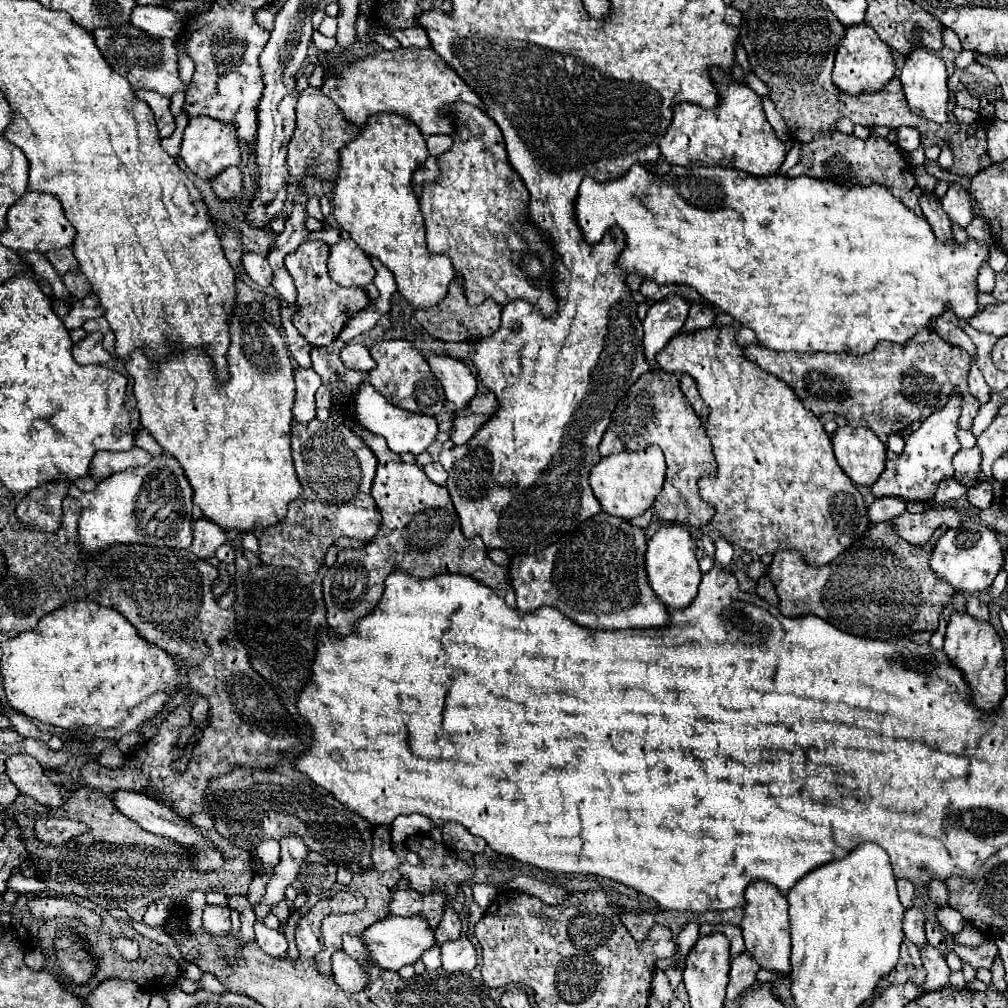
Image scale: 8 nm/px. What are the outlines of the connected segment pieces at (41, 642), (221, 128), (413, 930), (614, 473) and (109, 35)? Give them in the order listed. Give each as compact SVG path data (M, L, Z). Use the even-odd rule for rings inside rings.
M73 600L63 604L49 616L41 618L35 630L1 640L1 650L1 676L7 702L17 712L51 726L79 730L89 736L115 742L133 734L141 736L141 724L155 718L181 684L179 666L173 656L167 656L165 650L141 640L133 624L129 624L129 620L125 620L117 610L99 606L91 600Z
M209 116L191 118L185 128L185 134L183 134L179 156L197 178L213 180L213 176L221 174L225 168L239 166L239 162L241 162L241 148L239 148L239 140L237 140L237 130L233 128L233 124L223 124L223 122L213 120Z
M389 916L389 918L373 924L371 928L367 928L363 932L363 942L369 948L371 956L377 960L377 964L381 968L393 970L393 972L401 970L403 966L415 964L425 950L429 950L437 944L433 928L429 928L429 924L423 916L407 916L407 918Z
M647 446L641 452L623 450L619 454L609 454L601 458L593 466L589 474L589 482L595 492L595 498L601 502L605 512L631 520L653 506L653 500L661 492L665 482L665 468L667 466L663 460L663 452L655 446Z
M129 22L121 24L121 26L113 26L113 28L97 28L97 32L93 32L93 38L95 38L95 44L101 50L105 62L117 74L127 78L133 90L155 90L167 98L181 90L187 92L187 88L179 80L177 52L175 52L173 40L153 38Z

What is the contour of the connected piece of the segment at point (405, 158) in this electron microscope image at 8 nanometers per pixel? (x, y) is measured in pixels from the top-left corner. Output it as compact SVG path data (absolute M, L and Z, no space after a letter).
M393 112L369 116L351 144L339 152L339 176L333 184L333 216L341 228L363 248L377 256L395 276L403 298L415 308L429 308L443 300L453 280L453 266L447 256L431 254L425 244L425 224L419 200L411 188L411 176L429 156L421 130Z

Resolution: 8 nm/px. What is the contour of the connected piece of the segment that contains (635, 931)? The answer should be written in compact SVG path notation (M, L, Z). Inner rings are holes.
M623 912L623 914L621 914L621 922L623 922L625 928L633 934L635 940L643 942L657 920L653 920L653 918L647 916L647 914L629 914L629 912Z

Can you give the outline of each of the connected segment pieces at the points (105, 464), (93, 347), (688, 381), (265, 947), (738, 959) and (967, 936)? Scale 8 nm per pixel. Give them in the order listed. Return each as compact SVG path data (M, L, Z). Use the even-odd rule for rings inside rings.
M133 446L127 452L107 452L107 450L103 450L103 452L97 452L93 456L89 476L95 478L95 480L105 480L115 472L121 472L121 470L127 470L127 468L133 468L133 466L143 466L149 460L151 460L151 454L143 448L137 448L137 446Z
M87 334L81 342L73 346L73 358L77 364L87 366L87 364L107 364L111 360L111 354L103 348L103 334Z
M687 374L681 376L681 390L683 390L685 398L689 400L689 404L693 406L693 410L697 412L697 416L701 420L705 420L709 416L709 408L703 404L703 400L701 400L701 396L697 392L697 384L695 384L695 380L691 376L687 376Z
M261 920L255 922L255 942L271 958L281 958L287 952L287 940L279 930L267 928Z
M741 952L731 960L731 982L727 986L727 1002L733 1002L741 996L745 988L755 984L755 974L761 970L761 966L749 956L749 952Z
M969 922L963 926L963 930L955 938L959 944L967 944L967 946L979 946L985 942L985 936L977 932L977 928L973 928Z

